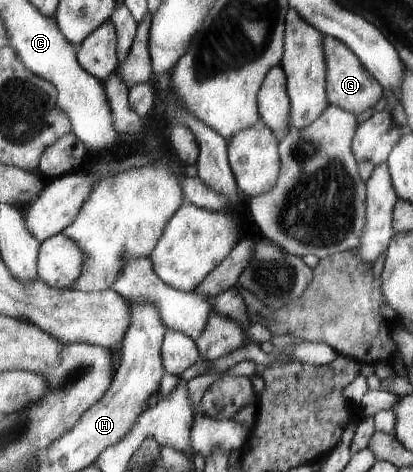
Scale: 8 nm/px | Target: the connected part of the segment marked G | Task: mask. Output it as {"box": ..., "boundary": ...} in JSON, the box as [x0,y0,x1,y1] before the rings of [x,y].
{"box":[323,35,384,119],"boundary":[[[323,35],[323,48],[328,62],[329,103],[357,115],[359,119],[363,118],[370,112],[370,107],[374,107],[380,101],[384,93],[381,82],[365,68],[365,64],[345,42]]]}

